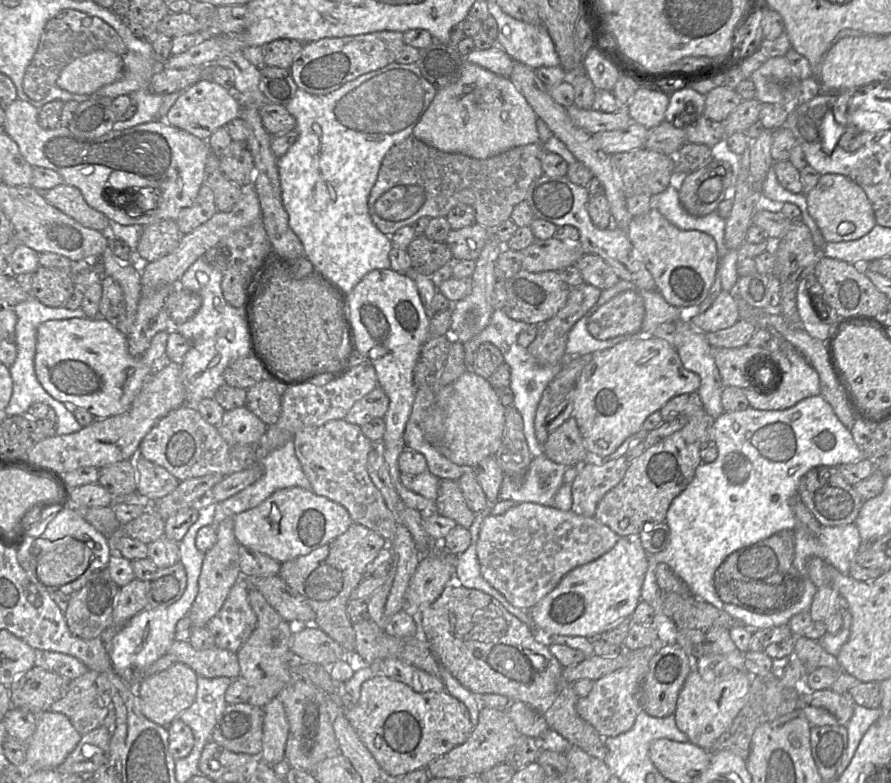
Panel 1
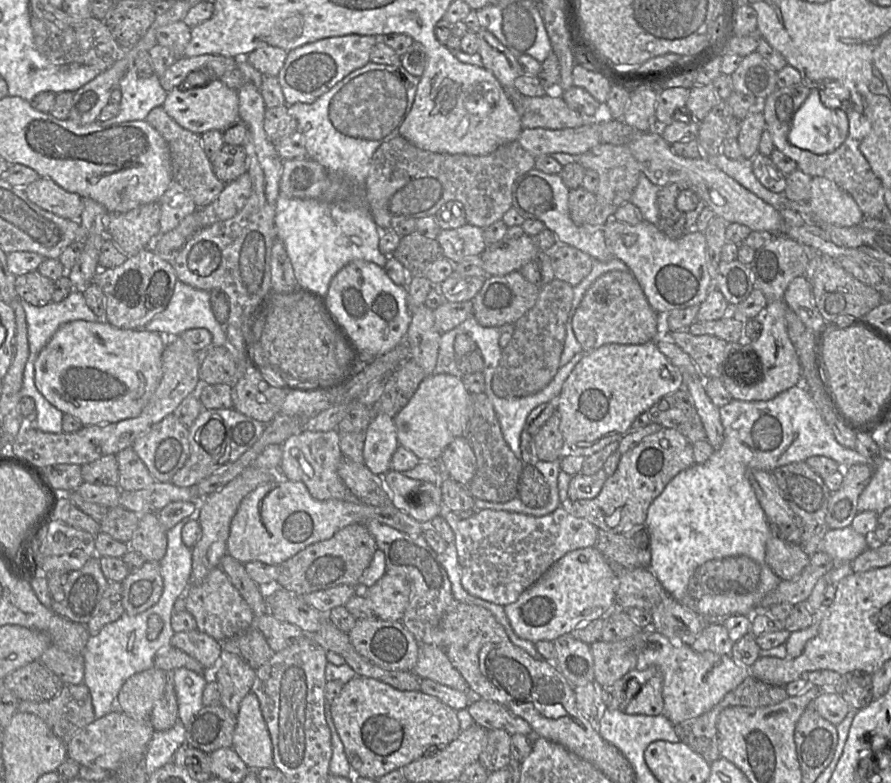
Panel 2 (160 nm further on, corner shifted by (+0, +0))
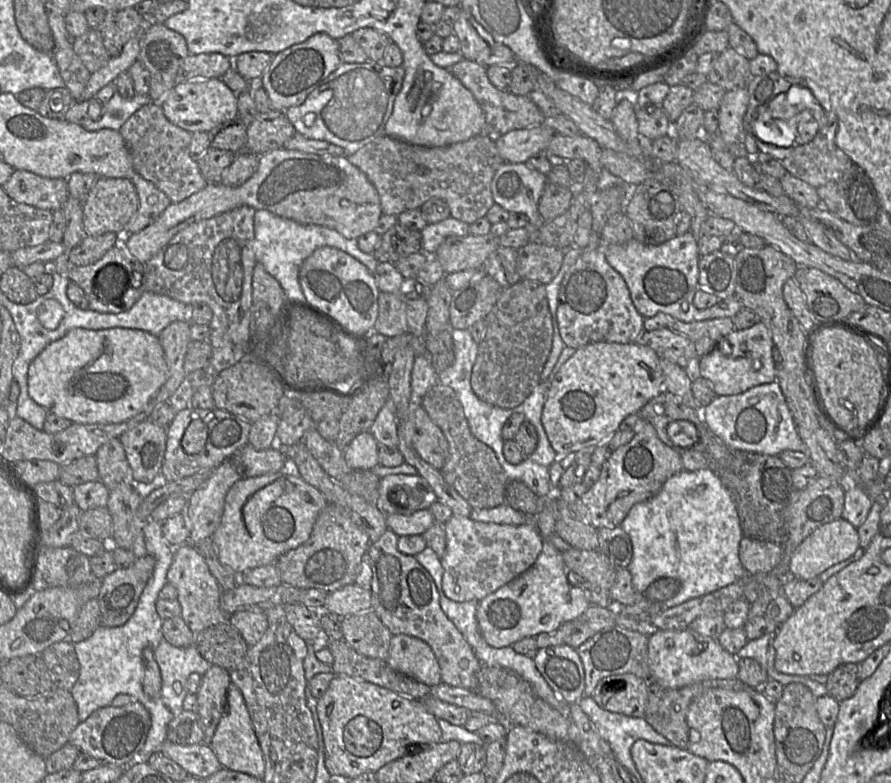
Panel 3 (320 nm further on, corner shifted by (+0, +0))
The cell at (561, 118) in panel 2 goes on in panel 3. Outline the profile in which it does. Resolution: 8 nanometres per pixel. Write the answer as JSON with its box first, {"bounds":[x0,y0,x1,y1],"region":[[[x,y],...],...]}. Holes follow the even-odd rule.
{"bounds":[446,59,545,137],"region":[[[468,59],[446,67],[474,96],[485,115],[485,133],[490,137],[499,137],[515,129],[540,125],[545,116],[527,95],[515,95],[507,90],[496,88],[488,79],[487,67]]]}

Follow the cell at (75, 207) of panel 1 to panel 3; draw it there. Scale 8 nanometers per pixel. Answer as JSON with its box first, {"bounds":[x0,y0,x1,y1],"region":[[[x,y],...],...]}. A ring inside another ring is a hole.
{"bounds":[1,169,69,211],"region":[[[14,169],[1,187],[16,202],[50,211],[61,210],[69,197],[66,179],[46,178],[26,170]]]}

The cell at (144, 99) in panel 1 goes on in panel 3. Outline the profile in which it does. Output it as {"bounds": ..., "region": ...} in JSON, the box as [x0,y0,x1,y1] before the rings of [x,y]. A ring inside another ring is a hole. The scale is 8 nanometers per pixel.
{"bounds":[81,91,152,131],"region":[[[115,91],[106,103],[102,103],[101,117],[96,121],[87,121],[81,126],[88,131],[100,129],[118,131],[131,115],[151,102],[152,100],[148,94],[136,94],[131,98],[123,98]]]}

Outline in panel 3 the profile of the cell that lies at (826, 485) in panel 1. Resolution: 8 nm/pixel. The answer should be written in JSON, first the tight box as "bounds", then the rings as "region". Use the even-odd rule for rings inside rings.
{"bounds":[708,450,802,545],"region":[[[731,450],[727,457],[719,461],[710,462],[709,459],[708,468],[720,479],[734,502],[743,537],[768,541],[778,545],[784,544],[787,539],[784,511],[789,504],[793,492],[802,489],[795,489],[792,482],[791,470],[783,461],[778,456]]]}

